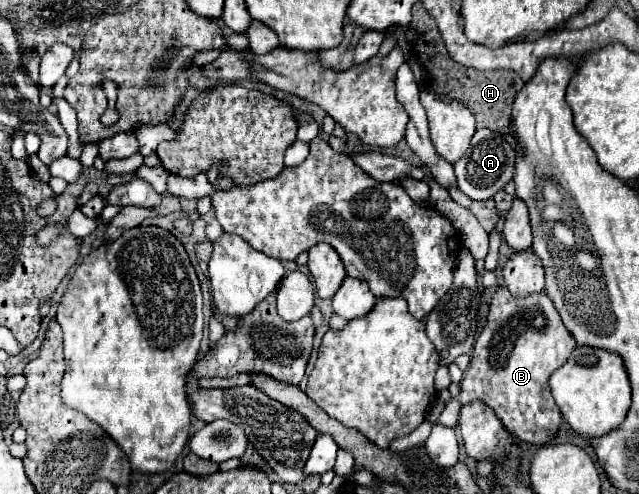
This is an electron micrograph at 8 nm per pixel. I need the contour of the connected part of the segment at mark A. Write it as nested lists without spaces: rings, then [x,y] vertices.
[[[478,129],[472,137],[470,149],[464,153],[460,161],[454,163],[454,171],[462,193],[466,193],[472,199],[486,201],[492,199],[496,191],[504,189],[504,185],[514,179],[514,165],[516,165],[516,153],[510,147],[510,143],[490,129]]]

